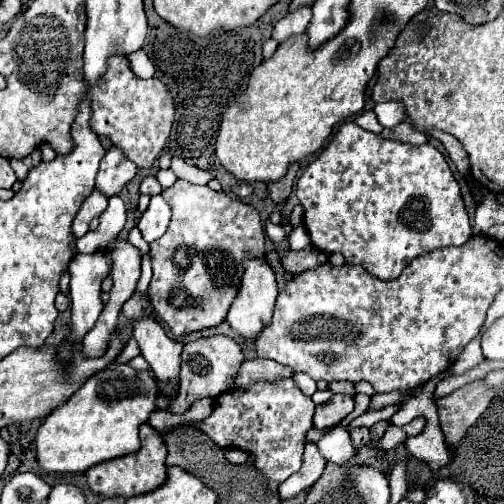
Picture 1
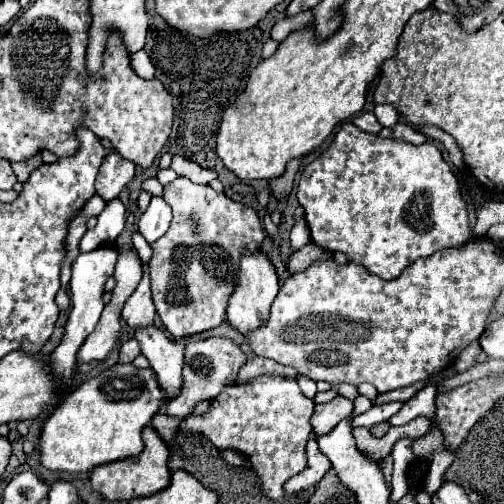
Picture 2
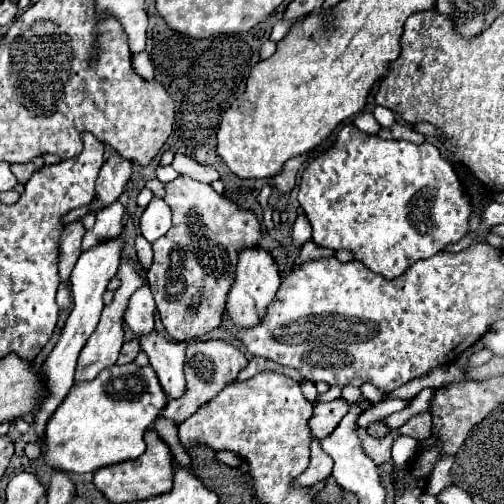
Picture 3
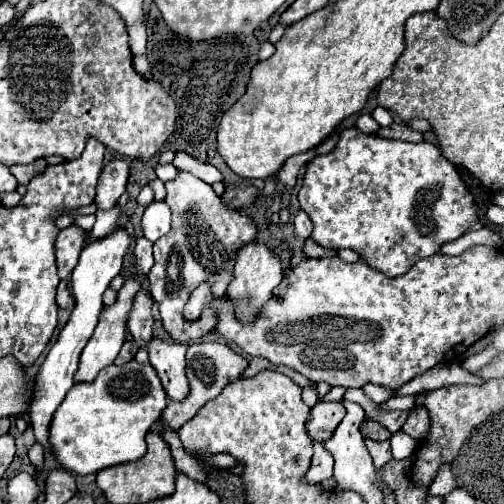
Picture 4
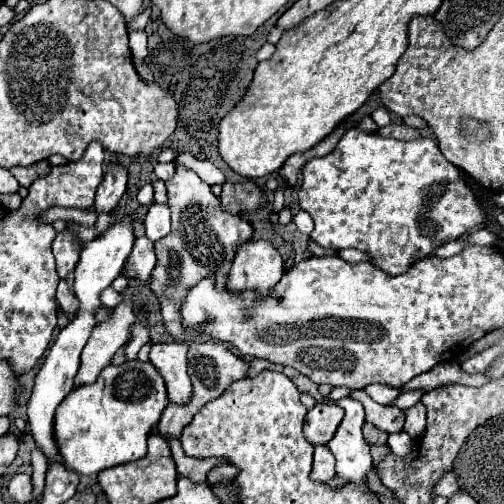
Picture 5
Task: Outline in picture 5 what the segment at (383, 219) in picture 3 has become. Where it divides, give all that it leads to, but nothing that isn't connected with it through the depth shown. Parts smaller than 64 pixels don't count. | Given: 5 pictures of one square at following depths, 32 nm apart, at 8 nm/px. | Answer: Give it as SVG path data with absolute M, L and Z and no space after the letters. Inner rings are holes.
M350 128L344 132L330 154L306 162L298 200L300 208L306 210L314 220L310 238L316 244L328 250L362 250L376 268L392 276L404 274L416 260L430 256L438 246L468 234L476 224L484 222L484 214L472 190L466 186L460 168L442 156L438 144L432 138L404 142L382 138L380 134L368 134L360 128ZM400 232L406 236L406 240L398 238Z

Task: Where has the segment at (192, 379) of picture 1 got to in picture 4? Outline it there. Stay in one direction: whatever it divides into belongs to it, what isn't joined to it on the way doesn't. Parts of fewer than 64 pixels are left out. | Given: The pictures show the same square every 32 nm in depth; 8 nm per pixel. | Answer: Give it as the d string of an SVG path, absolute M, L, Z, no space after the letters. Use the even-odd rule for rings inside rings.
M194 342L188 346L188 354L186 354L186 376L188 376L188 382L190 382L190 392L184 400L170 400L166 410L162 412L162 420L172 426L174 430L178 430L186 420L190 420L198 408L202 408L208 400L216 398L222 388L234 380L238 380L238 376L242 374L242 370L248 366L248 360L234 352L228 344L222 344L222 342Z

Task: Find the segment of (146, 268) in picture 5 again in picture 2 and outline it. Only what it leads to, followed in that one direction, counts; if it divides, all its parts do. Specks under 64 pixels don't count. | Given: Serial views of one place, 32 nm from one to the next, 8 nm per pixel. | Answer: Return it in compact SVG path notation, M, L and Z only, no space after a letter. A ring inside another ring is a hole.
M134 234L134 236L132 236L132 246L138 250L138 254L140 254L142 262L148 262L148 260L150 260L152 250L150 250L150 244L144 240L144 236L142 236L142 234Z

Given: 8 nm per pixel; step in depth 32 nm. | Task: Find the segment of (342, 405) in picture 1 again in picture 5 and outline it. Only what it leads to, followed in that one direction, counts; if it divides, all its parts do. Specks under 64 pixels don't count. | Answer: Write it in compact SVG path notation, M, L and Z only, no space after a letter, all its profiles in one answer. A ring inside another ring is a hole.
M336 402L316 404L312 410L308 410L308 416L304 422L304 434L310 440L310 444L316 446L332 440L332 434L336 432L342 416L344 416L344 410Z

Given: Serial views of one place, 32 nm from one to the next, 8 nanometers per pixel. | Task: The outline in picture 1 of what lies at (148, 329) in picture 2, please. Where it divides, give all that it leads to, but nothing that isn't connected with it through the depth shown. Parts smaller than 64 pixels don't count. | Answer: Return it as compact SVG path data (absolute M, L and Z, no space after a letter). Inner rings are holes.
M146 314L132 320L132 336L138 340L142 356L150 364L150 370L164 382L178 382L182 344L172 340L154 314Z

